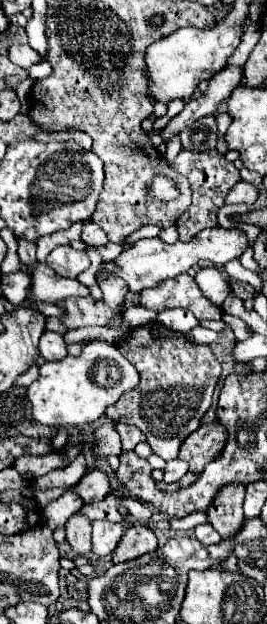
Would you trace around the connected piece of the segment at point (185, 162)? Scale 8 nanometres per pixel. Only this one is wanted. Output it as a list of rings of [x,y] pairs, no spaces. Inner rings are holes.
[[[182,150],[174,160],[174,170],[178,174],[182,174],[190,182],[190,188],[192,188],[192,204],[176,222],[176,228],[180,232],[180,240],[188,242],[188,240],[194,238],[194,232],[218,226],[216,214],[218,214],[220,206],[226,204],[228,188],[240,182],[240,172],[232,162],[228,162],[216,150],[210,150],[210,152],[188,152],[188,150]]]

